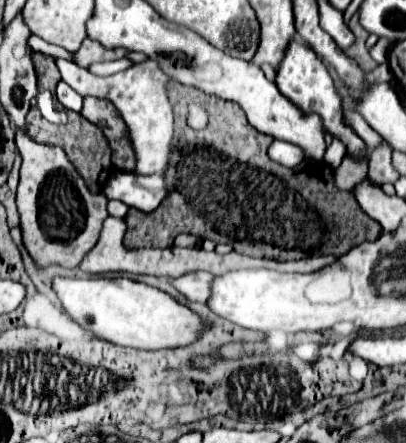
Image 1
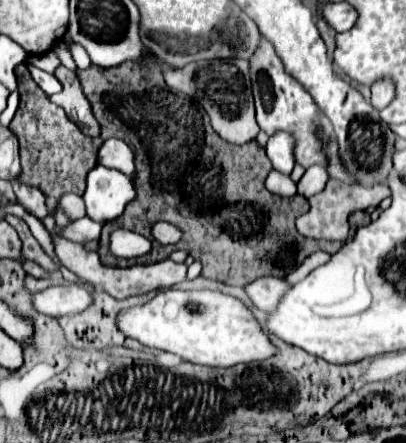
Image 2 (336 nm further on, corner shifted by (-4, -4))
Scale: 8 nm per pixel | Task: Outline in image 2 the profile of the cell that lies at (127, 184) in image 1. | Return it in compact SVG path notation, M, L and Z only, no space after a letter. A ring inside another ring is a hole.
M96 165L88 173L88 187L84 193L88 217L100 223L120 217L130 201L136 199L132 179L118 169Z

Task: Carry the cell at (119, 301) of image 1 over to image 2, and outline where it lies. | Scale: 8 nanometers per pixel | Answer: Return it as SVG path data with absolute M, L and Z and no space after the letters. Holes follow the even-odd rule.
M164 289L142 305L118 311L116 325L126 337L146 347L170 351L196 365L232 367L238 363L262 361L276 353L276 347L272 347L252 313L238 299L220 291Z

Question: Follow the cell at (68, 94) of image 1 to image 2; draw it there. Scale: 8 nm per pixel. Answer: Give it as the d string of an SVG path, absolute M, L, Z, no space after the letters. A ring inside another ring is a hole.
M30 67L30 73L32 73L34 81L38 83L38 87L40 87L46 95L54 95L54 93L60 93L60 91L62 91L60 81L58 81L54 75L50 75L50 73L46 73L46 71L40 71L40 69L36 69L36 67Z

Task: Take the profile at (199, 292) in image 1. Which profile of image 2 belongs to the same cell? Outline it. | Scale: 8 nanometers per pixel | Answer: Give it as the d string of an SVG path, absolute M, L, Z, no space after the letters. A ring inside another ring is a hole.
M260 277L254 283L248 283L244 287L244 291L250 297L254 307L258 307L262 311L272 311L272 307L276 307L276 303L280 301L280 295L288 287L290 285L284 279L278 279L278 277Z

